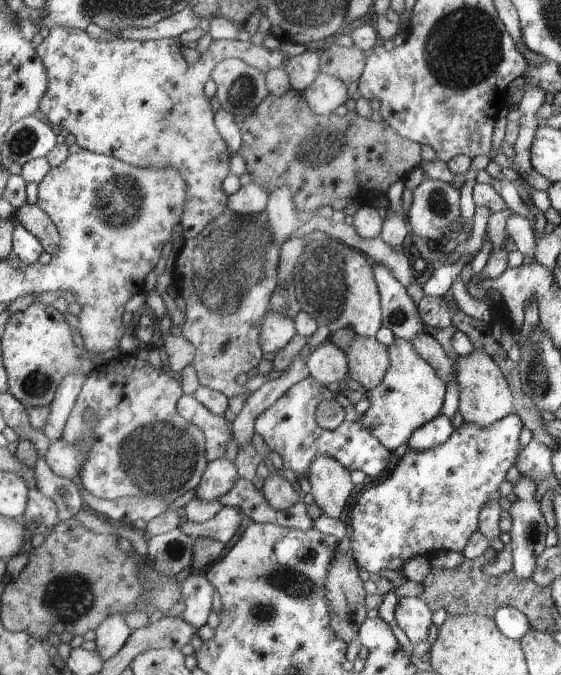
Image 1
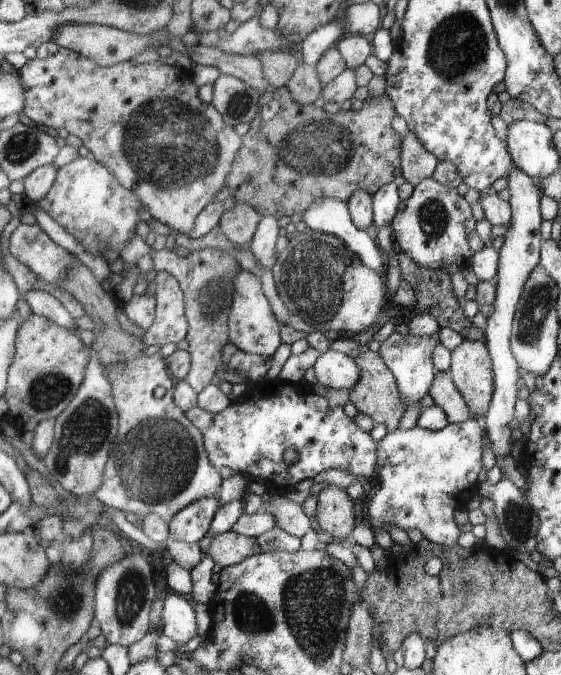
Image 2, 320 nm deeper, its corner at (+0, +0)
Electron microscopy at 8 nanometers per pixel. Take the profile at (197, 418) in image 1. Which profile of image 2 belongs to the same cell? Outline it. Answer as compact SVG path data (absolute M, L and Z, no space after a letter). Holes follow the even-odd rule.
M265 377L219 413L196 406L187 414L203 433L212 466L228 466L250 480L264 480L271 496L284 495L302 480L314 479L328 468L346 470L360 482L372 480L378 468L379 444L373 436L360 430L343 408L332 408L327 399L310 392L303 384ZM288 447L298 451L296 463L285 461Z

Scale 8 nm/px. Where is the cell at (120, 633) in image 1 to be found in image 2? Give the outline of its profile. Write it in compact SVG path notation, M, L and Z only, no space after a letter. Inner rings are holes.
M135 551L117 563L108 565L100 574L96 585L95 615L100 630L107 638L106 644L119 644L129 648L142 640L150 630L150 604L156 598L152 582L152 568L142 553Z

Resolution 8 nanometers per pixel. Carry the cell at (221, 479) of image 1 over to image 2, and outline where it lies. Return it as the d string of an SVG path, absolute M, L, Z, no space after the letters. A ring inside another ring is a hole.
M216 496L204 497L189 504L168 521L171 537L185 543L198 543L209 535L212 519L219 508Z

